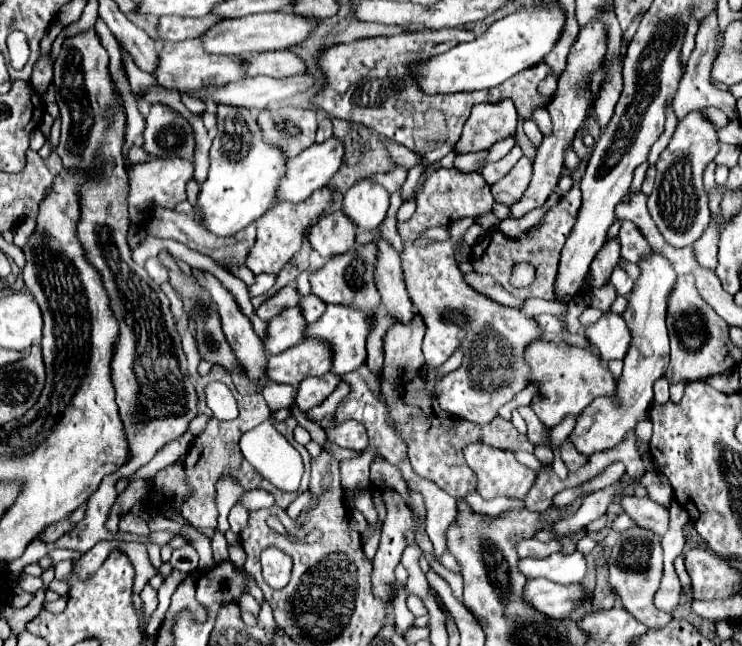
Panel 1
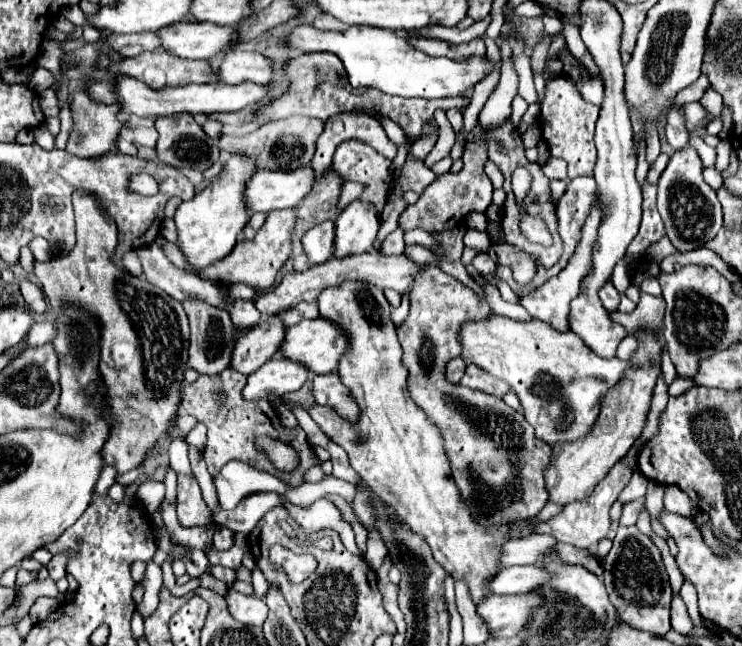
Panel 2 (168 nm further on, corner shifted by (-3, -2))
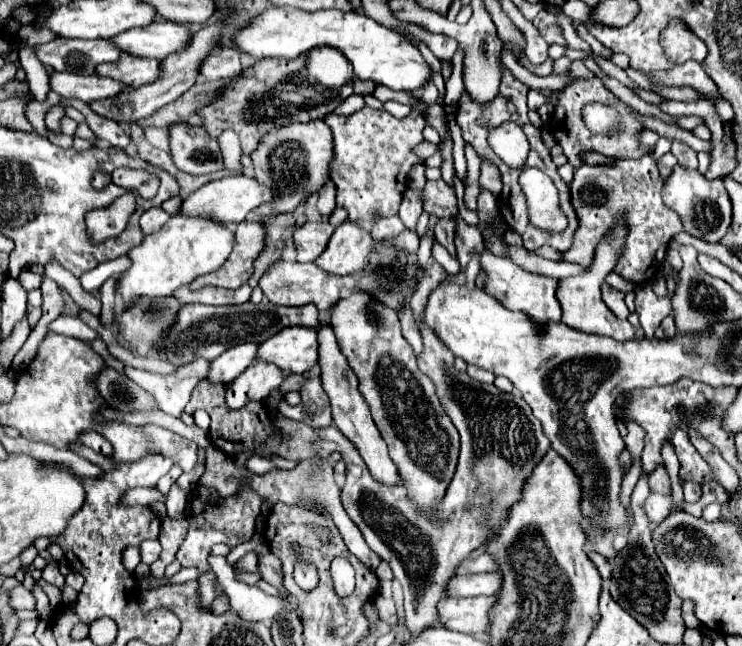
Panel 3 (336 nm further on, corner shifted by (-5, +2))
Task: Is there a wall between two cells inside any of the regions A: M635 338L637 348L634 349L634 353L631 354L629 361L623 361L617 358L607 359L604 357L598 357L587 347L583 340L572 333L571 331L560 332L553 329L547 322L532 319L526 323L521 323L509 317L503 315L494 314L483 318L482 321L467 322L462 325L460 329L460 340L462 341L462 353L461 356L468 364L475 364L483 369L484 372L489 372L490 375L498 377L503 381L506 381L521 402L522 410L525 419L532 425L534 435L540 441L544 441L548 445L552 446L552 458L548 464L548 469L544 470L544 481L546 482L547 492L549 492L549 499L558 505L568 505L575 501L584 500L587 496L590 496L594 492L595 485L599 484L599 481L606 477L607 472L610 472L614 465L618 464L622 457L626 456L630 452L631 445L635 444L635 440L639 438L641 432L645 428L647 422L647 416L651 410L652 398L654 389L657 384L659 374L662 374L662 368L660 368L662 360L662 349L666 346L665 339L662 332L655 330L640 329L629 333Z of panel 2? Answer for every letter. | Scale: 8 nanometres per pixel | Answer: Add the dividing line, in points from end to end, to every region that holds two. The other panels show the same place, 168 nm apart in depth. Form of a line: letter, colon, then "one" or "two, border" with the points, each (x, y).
A: two, border (629, 361), (620, 379), (600, 400), (590, 431), (577, 439), (559, 440), (552, 446)

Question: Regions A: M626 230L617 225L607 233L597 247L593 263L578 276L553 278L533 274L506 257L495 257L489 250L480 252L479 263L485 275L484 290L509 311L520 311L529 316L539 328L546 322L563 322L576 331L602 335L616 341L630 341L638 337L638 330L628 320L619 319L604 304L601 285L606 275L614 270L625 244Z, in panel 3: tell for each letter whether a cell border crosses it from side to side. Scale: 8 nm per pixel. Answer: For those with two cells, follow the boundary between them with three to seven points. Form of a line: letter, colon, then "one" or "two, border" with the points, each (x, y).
A: two, border (558, 280), (556, 282), (555, 298), (560, 307), (560, 321)

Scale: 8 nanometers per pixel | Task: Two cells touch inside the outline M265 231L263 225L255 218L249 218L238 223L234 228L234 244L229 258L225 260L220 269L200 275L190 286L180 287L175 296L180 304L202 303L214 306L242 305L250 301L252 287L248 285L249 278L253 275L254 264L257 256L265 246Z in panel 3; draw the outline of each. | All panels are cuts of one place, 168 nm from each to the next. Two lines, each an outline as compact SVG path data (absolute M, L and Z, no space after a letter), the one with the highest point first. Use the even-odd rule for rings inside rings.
M255 218L238 223L234 228L234 244L229 258L220 269L200 275L190 284L191 290L202 287L218 286L226 289L237 289L253 275L257 256L265 246L263 225Z
M245 283L237 289L226 287L207 286L201 290L191 290L190 286L180 287L175 296L180 304L202 303L214 306L242 305L250 301L252 287Z

